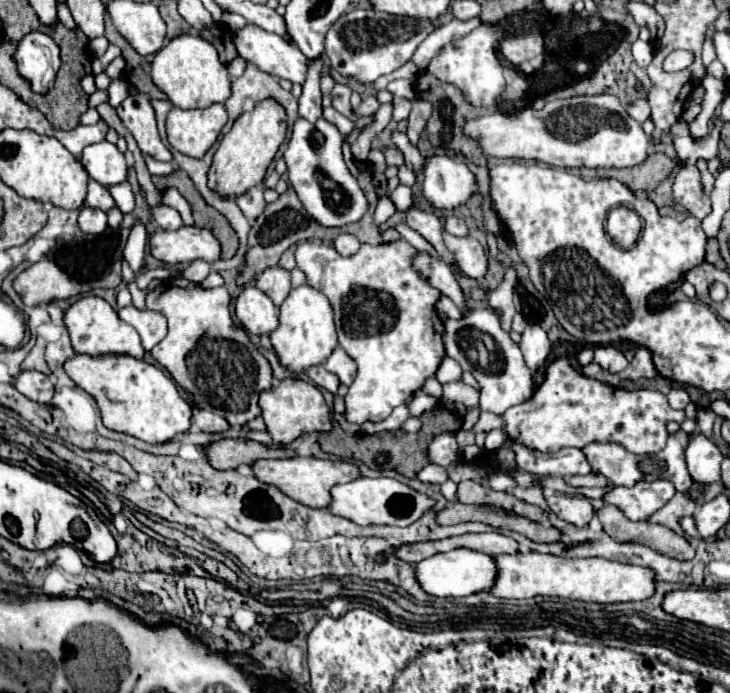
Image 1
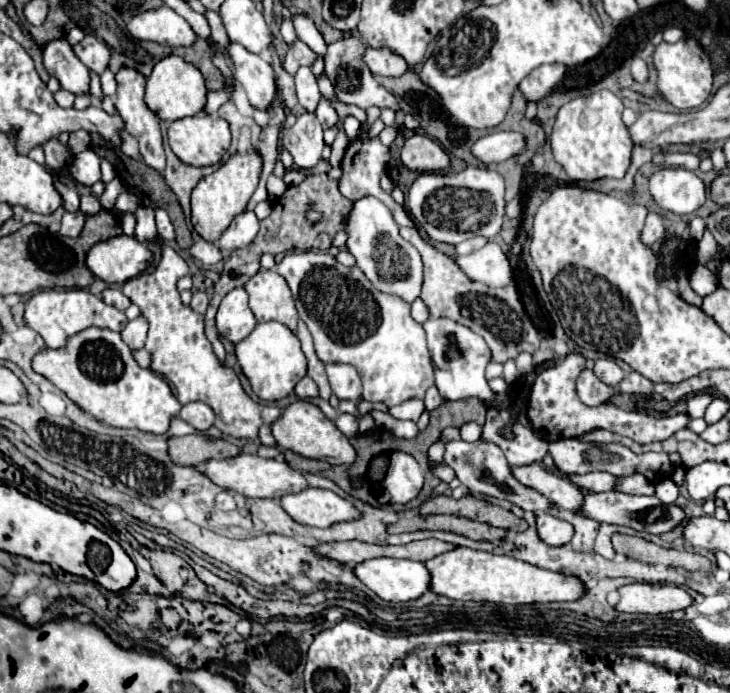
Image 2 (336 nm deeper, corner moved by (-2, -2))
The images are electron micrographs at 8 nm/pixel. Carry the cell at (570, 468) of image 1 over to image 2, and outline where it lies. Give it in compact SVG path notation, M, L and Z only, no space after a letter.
M488 408L482 438L496 444L510 466L540 464L548 454L548 442L538 438L536 432L518 420L514 422L510 412L504 408Z

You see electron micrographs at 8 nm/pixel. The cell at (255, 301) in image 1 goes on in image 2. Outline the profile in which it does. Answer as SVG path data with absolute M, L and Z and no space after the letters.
M234 288L224 296L216 314L216 326L220 336L234 344L252 334L256 328L256 318L248 308L248 292L244 288Z

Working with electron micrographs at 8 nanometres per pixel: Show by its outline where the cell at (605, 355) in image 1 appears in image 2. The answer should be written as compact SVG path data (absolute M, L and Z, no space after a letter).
M600 358L596 360L596 366L594 366L594 374L608 386L616 386L620 384L620 380L624 378L624 372L622 368L614 362L614 358Z

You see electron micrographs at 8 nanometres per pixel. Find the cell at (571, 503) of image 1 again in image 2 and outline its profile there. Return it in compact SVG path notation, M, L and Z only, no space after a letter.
M536 512L538 516L538 534L540 538L550 546L562 546L568 544L574 536L574 526L558 516L552 516L550 512Z

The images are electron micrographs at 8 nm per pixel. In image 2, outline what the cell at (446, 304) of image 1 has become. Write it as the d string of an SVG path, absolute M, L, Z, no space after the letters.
M418 298L412 302L412 318L418 322L418 324L424 324L428 318L430 318L430 312L426 308L426 304Z

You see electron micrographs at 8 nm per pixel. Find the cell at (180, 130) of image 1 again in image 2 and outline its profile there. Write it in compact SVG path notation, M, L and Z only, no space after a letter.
M196 114L168 126L172 152L192 166L218 164L230 146L230 128L224 118Z

